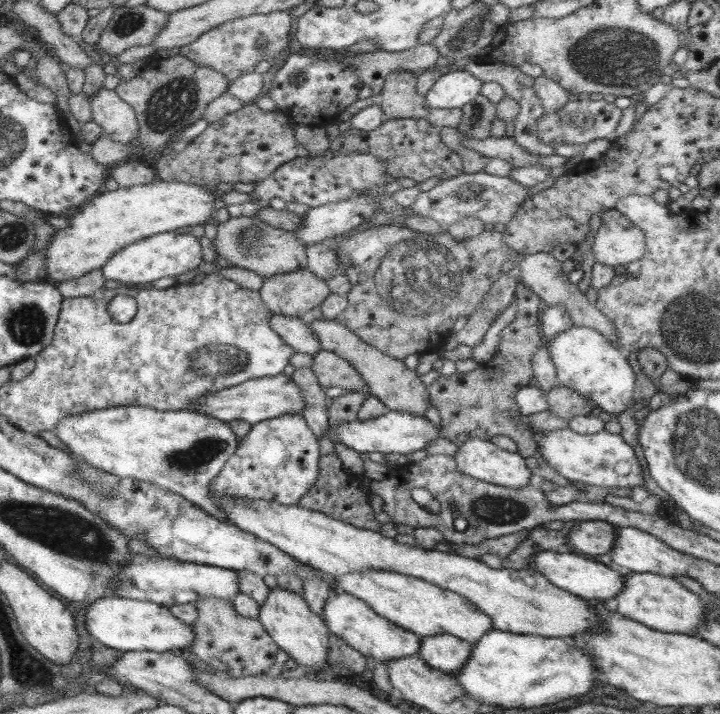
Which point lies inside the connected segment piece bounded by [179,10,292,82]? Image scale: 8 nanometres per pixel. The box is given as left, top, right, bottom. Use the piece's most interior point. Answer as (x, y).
(234, 48)

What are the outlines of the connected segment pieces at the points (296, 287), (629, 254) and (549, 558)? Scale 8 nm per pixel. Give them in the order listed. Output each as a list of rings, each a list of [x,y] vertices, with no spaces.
[[[307,268],[265,277],[258,291],[272,315],[298,318],[320,305],[331,293],[326,281]]]
[[[615,208],[601,213],[601,225],[592,236],[593,256],[606,266],[628,265],[646,252],[645,234]]]
[[[566,549],[558,551],[540,550],[529,558],[529,566],[537,570],[548,581],[553,582],[554,586],[578,596],[587,601],[606,601],[614,599],[618,591],[622,589],[625,581],[624,572],[617,567],[613,567],[601,559],[586,558],[577,552],[569,552]]]

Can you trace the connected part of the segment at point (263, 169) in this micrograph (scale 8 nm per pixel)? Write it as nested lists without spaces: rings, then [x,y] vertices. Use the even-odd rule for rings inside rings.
[[[255,102],[242,105],[240,110],[228,114],[208,127],[182,152],[167,150],[153,168],[156,176],[166,182],[218,185],[220,182],[253,182],[264,180],[282,163],[295,159],[296,142],[292,124],[278,111],[264,112]]]

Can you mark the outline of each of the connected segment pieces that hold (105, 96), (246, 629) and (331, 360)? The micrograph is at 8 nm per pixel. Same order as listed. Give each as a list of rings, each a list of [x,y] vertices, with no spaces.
[[[104,87],[90,99],[93,121],[116,143],[126,144],[130,148],[139,133],[136,114],[130,105],[114,89]]]
[[[207,596],[199,598],[194,604],[198,616],[192,626],[195,639],[188,654],[193,660],[232,678],[260,675],[274,664],[278,645],[258,619],[239,615],[232,599]]]
[[[321,349],[313,356],[313,360],[312,373],[323,389],[341,387],[360,394],[366,394],[366,391],[370,390],[356,368],[335,353]]]

